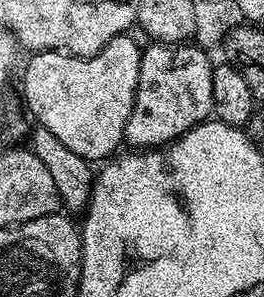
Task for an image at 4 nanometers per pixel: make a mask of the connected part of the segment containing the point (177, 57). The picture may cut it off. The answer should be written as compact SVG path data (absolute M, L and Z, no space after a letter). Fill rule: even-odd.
M152 43L140 55L134 107L124 140L132 147L163 147L213 116L214 83L211 61L193 43Z

